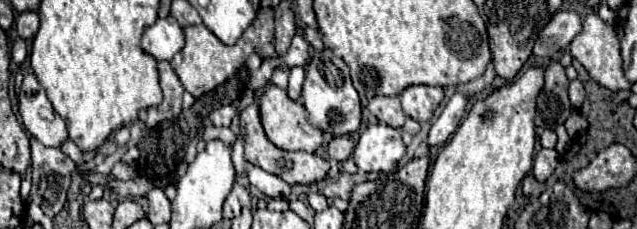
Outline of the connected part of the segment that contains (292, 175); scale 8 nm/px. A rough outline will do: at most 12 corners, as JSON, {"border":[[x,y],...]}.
{"border":[[260,107],[242,111],[244,157],[290,185],[326,177],[316,153],[282,151],[264,133]]}

